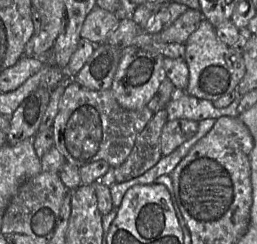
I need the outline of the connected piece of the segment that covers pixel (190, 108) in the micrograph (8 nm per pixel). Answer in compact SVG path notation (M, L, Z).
M177 92L165 108L168 120L188 119L200 122L208 118L218 119L222 116L238 117L237 108L240 97L238 95L234 102L225 108L216 108L210 100L199 99L186 92Z

